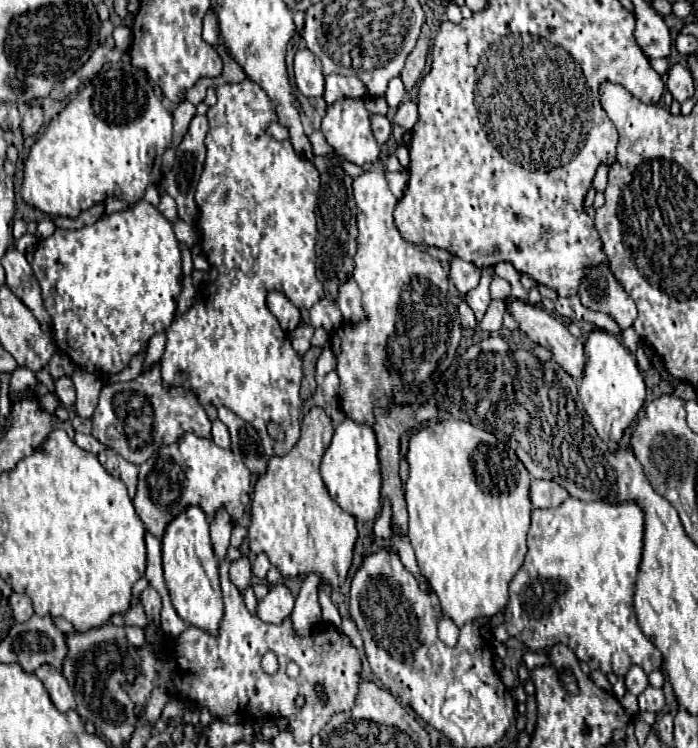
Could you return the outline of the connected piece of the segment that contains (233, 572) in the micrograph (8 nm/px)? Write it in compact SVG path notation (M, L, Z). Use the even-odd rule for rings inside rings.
M240 557L238 561L232 561L232 565L230 565L230 579L240 591L244 591L250 585L252 571L250 571L250 561L246 557Z

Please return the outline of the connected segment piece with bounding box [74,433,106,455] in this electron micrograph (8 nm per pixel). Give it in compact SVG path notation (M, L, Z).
M76 433L74 435L74 441L76 441L76 445L78 447L82 447L84 451L90 451L90 453L94 453L94 455L98 455L100 451L104 451L106 447L94 437L94 435L84 435L84 433Z

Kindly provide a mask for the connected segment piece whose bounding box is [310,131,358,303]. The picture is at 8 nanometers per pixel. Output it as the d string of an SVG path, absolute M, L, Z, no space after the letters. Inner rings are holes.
M314 131L310 135L314 155L320 157L330 157L328 163L330 167L322 173L322 185L318 191L318 207L322 215L322 225L320 233L316 239L316 275L318 281L324 285L324 297L330 299L332 303L338 301L338 283L342 279L348 279L354 269L354 255L356 255L356 237L358 237L358 227L356 227L356 203L352 195L352 177L344 173L342 169L342 157L334 153L330 143L324 139L320 131Z

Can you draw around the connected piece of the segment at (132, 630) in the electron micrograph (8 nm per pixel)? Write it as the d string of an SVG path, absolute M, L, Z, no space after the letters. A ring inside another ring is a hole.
M126 626L125 632L128 641L130 641L132 645L136 647L148 646L148 641L142 628L139 628L137 626Z

